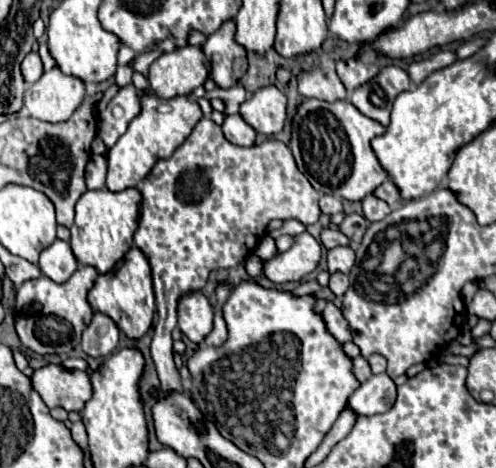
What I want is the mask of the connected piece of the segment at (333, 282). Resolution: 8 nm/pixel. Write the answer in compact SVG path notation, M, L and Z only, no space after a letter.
M334 273L334 275L330 275L330 285L328 287L336 297L342 297L344 291L348 289L348 277L342 275L342 273Z

